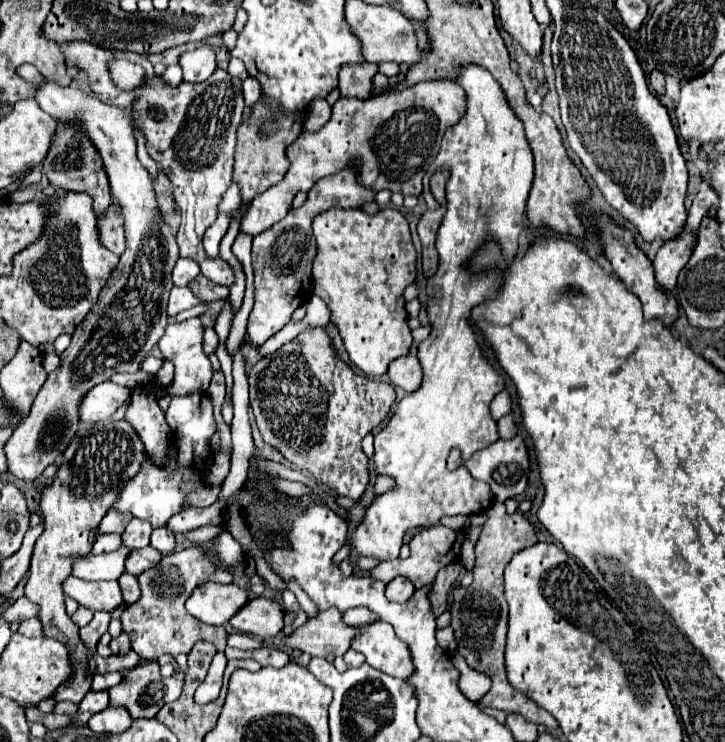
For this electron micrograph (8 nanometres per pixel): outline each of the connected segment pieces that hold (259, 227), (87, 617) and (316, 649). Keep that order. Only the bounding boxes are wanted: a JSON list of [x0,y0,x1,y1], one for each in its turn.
[[241,80,465,236],[71,606,93,628],[285,608,357,658]]

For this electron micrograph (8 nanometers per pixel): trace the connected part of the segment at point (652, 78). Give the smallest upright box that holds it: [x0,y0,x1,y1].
[649,70,665,96]

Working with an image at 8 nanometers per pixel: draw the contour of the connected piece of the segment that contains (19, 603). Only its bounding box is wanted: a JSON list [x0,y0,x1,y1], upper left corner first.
[3,596,37,622]

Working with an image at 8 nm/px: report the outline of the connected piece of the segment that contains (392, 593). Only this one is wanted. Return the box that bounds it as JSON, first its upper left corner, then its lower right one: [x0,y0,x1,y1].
[385,576,415,602]

